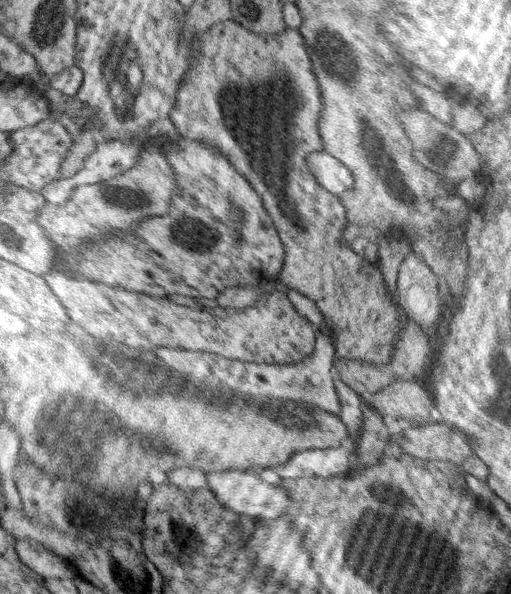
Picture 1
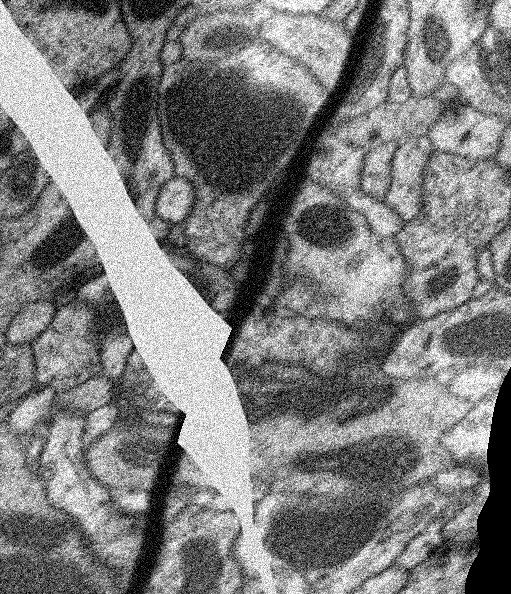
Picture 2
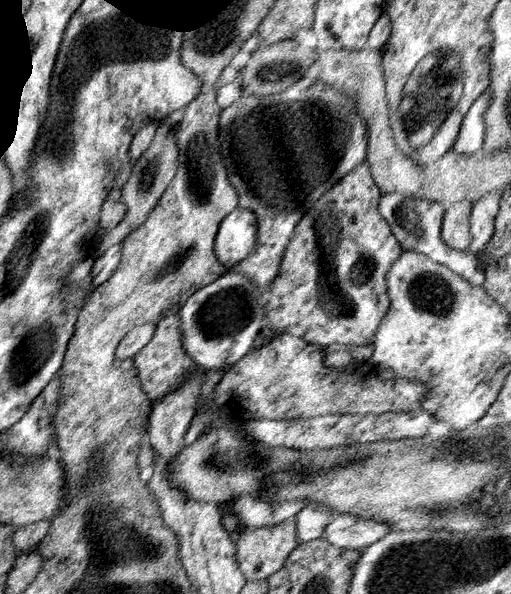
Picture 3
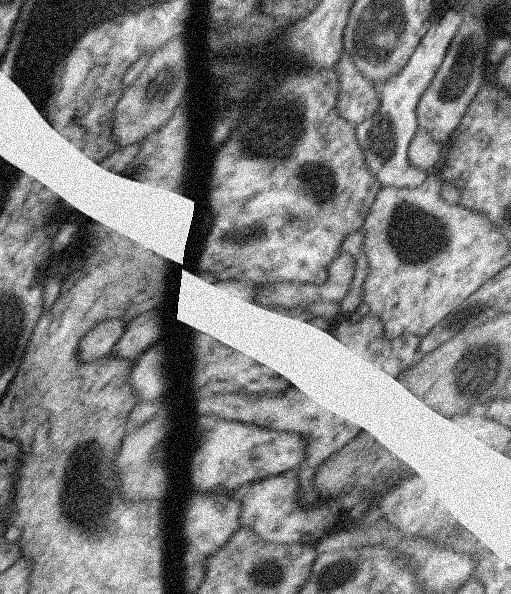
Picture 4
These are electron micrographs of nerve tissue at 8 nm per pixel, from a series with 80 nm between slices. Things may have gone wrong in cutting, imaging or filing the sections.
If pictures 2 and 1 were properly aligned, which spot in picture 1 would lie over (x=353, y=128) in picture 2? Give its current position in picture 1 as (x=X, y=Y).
(x=109, y=117)

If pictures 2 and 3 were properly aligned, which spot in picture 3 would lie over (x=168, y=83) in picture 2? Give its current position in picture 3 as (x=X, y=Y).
(x=227, y=125)

